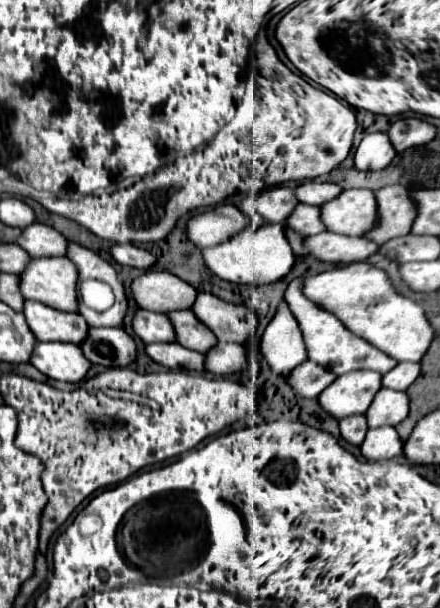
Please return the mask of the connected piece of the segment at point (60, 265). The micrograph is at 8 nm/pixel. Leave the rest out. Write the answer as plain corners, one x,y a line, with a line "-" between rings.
67,257
31,259
25,273
21,273
21,293
25,299
41,301
59,311
77,313
77,285
79,271

